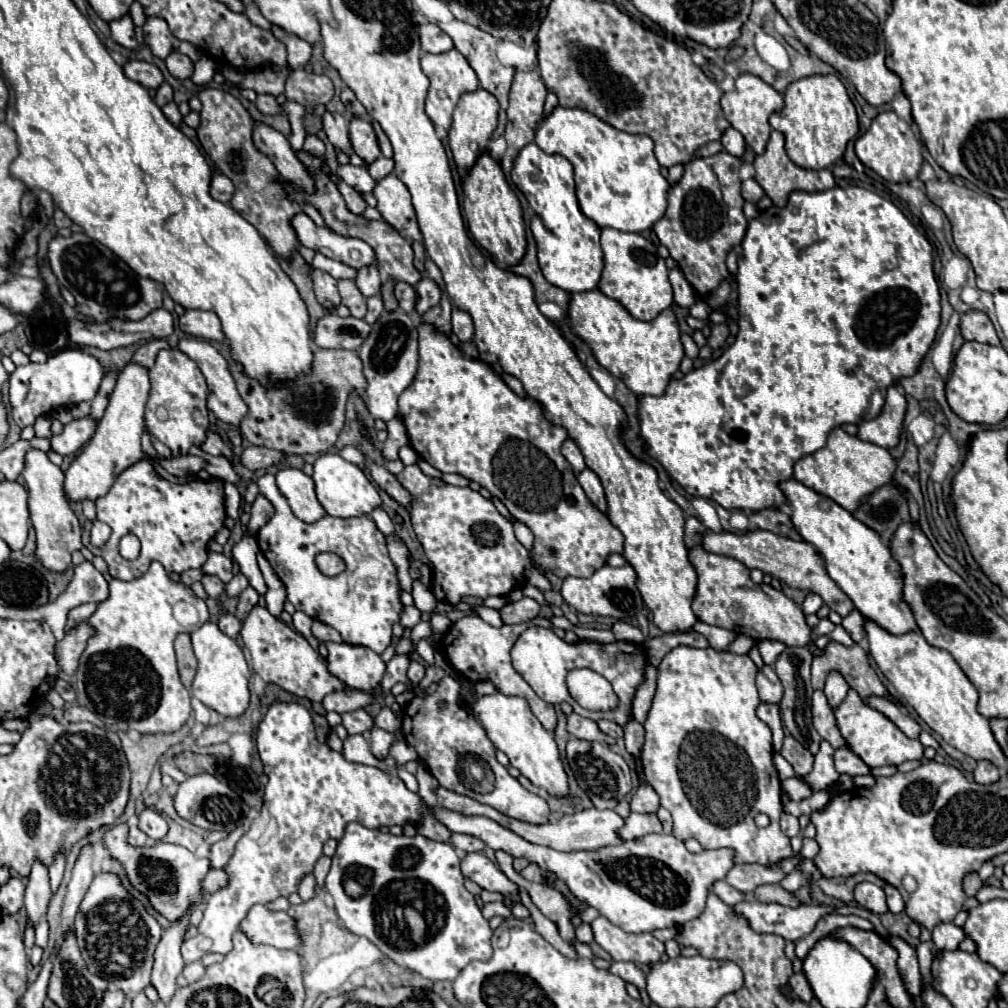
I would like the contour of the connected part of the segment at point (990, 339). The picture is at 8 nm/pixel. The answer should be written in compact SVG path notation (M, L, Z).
M969 311L961 315L961 335L965 341L979 341L979 343L989 343L989 345L999 345L999 337L995 333L993 323L989 317L981 311Z

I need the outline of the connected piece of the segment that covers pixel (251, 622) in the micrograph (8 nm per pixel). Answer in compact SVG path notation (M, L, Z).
M255 605L251 609L247 619L243 621L241 637L251 653L253 671L261 675L263 681L275 683L285 691L297 697L307 697L311 701L321 701L327 693L343 691L343 683L329 673L327 665L321 661L317 651L313 651L313 647L297 631L289 629L281 619L273 617L265 607Z

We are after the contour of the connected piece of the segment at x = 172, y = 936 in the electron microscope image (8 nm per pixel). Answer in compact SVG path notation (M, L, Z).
M189 909L185 913L183 919L179 919L177 923L171 923L171 927L163 933L157 949L155 949L155 965L153 965L153 973L151 973L151 985L155 987L159 1001L163 1005L169 1003L169 999L173 997L175 989L177 989L177 977L183 969L183 957L179 953L179 947L183 943L183 935L185 929L189 925L189 915L193 909Z

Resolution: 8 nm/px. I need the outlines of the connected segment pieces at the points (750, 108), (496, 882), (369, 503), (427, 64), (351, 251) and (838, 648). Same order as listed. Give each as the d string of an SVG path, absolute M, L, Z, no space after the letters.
M745 73L735 79L735 91L729 91L721 97L721 107L723 107L727 121L745 137L745 143L755 151L755 155L761 155L765 151L765 145L771 135L769 115L783 109L783 97L771 85L767 85L763 79Z
M465 853L461 859L461 873L475 881L481 889L487 891L497 891L503 895L509 893L517 893L517 885L513 881L509 881L501 869L489 861L483 853Z
M325 453L325 455L317 457L315 463L313 463L313 475L311 477L313 477L313 483L315 483L317 501L323 505L327 515L359 517L359 515L371 513L375 507L381 505L377 489L365 477L365 473L357 465L341 459L337 453Z
M453 49L449 53L441 53L441 55L423 53L421 55L421 69L427 75L427 79L431 81L431 87L429 87L429 93L427 93L427 99L425 99L425 113L433 121L435 127L449 129L451 127L451 115L455 111L459 97L463 93L471 93L479 87L477 75L457 49Z
M305 213L295 215L291 223L297 231L301 245L305 245L313 251L321 251L329 259L345 263L353 269L377 265L375 251L363 239L343 237L343 235L331 231L327 225L317 227Z
M829 643L821 657L813 657L811 679L813 689L823 689L827 673L839 671L851 689L855 689L861 699L869 695L887 695L879 675L869 665L869 657L865 649L857 643L851 647L843 647L839 643Z

